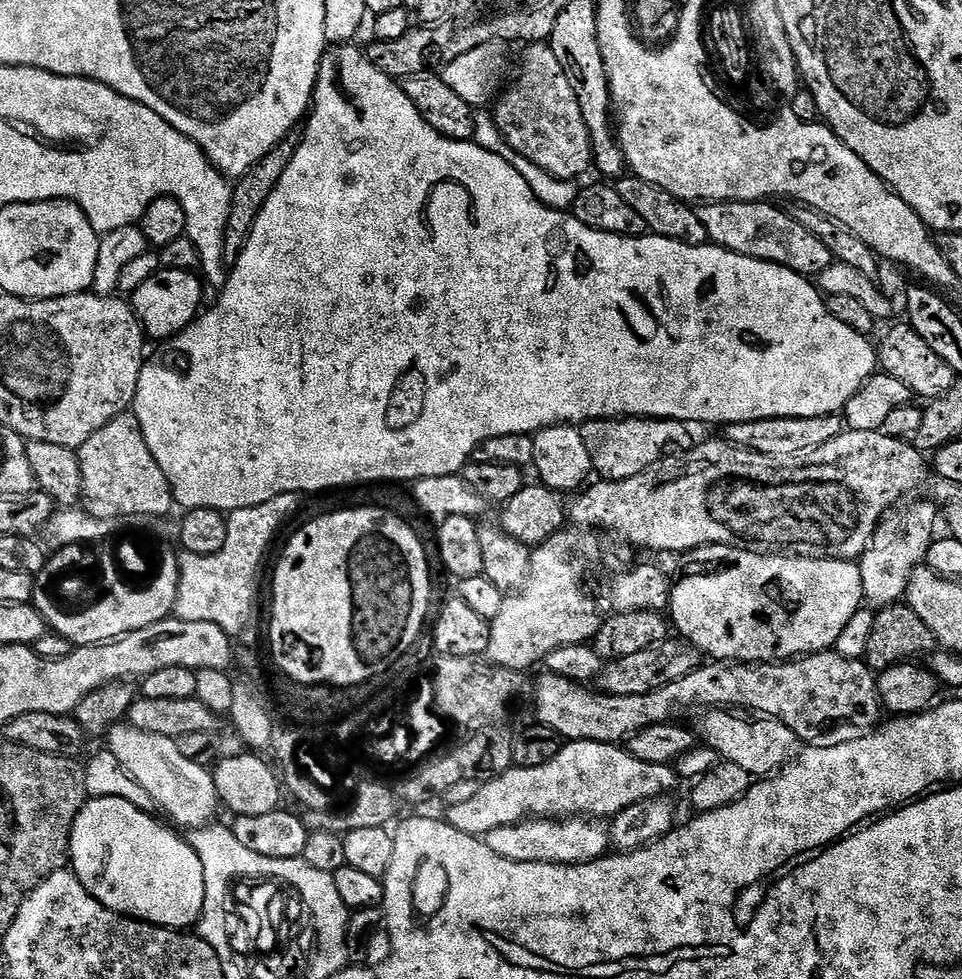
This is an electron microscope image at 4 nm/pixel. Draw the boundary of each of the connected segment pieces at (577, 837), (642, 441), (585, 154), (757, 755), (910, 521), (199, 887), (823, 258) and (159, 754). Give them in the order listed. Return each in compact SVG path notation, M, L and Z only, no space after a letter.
M529 818L523 824L490 830L482 839L494 854L514 862L585 864L600 859L610 848L607 827L588 818Z
M613 418L610 420L587 420L585 424L579 425L582 434L582 442L586 442L586 450L592 459L592 472L599 477L600 480L625 480L626 478L634 478L634 474L642 474L642 470L652 467L654 464L661 463L664 451L667 450L668 444L680 444L687 438L689 429L685 427L679 420L658 420L655 418Z
M532 42L525 48L528 49L520 56L520 73L517 74L516 81L512 85L509 83L495 101L496 128L504 135L505 142L516 151L515 155L519 159L530 161L546 174L559 180L579 181L579 176L586 175L588 168L590 172L593 167L592 143L578 100L570 86L570 78L566 78L563 66L558 62L558 58L554 58L554 50L547 43Z
M708 710L703 713L698 736L720 755L721 761L742 766L754 778L767 778L780 771L794 755L796 735L782 722L767 718L749 718L732 710Z
M920 498L917 504L907 504L893 508L880 519L867 550L860 555L858 563L862 574L862 590L869 609L888 608L904 600L904 592L914 570L927 561L928 551L937 535L937 505L924 498Z
M102 796L89 799L72 822L70 868L95 900L119 916L144 920L159 928L188 930L200 919L206 898L202 862L191 843L185 837L183 840L180 837L183 835L175 827L169 826L163 819L155 820L152 814L122 798Z
M768 202L700 204L696 214L702 226L706 226L709 241L717 248L725 248L728 252L736 252L755 260L781 264L809 278L819 277L820 272L834 262L828 247L814 238L806 226L799 224L795 215L783 216L780 212L772 212L772 207Z
M131 726L123 727L117 727L115 732L117 731L117 742L124 744L118 748L118 755L126 774L130 774L130 778L134 778L134 782L138 782L138 786L146 790L153 805L157 809L160 807L165 812L163 815L177 829L195 830L209 827L215 821L212 819L216 816L216 808L218 809L212 772L205 765L190 762L190 758L182 755L175 739L151 736Z

